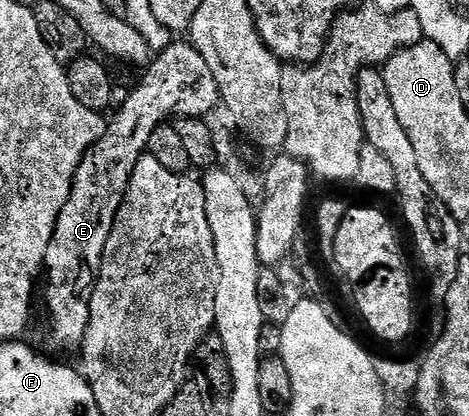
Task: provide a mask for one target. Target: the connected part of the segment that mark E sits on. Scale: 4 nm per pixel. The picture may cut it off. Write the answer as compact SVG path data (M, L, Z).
M173 41L166 50L160 51L149 65L144 67L142 74L145 75L138 80L137 87L126 96L125 103L121 107L120 105L116 107L117 115L113 119L111 117L108 119L101 139L83 156L73 177L71 196L67 204L63 204L63 212L59 212L59 220L51 236L51 244L47 244L44 269L47 274L49 270L49 283L45 286L45 306L49 309L49 338L57 350L80 351L87 336L87 328L91 320L91 296L95 292L97 271L103 264L107 236L111 236L111 228L125 199L129 177L135 172L135 164L139 164L142 154L148 151L151 132L155 132L155 128L166 125L167 120L174 116L205 118L219 106L215 76L211 76L211 68L207 68L207 60L203 60L203 56L199 56L199 52L188 41Z

